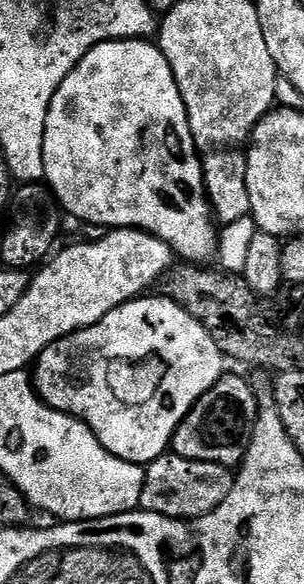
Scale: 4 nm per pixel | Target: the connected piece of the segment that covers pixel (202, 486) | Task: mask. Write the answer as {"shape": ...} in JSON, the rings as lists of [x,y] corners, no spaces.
{"shape":[[[166,455],[152,461],[145,469],[140,508],[144,512],[158,513],[164,517],[202,517],[215,511],[215,507],[219,507],[219,503],[231,495],[234,480],[235,473],[230,466]]]}

